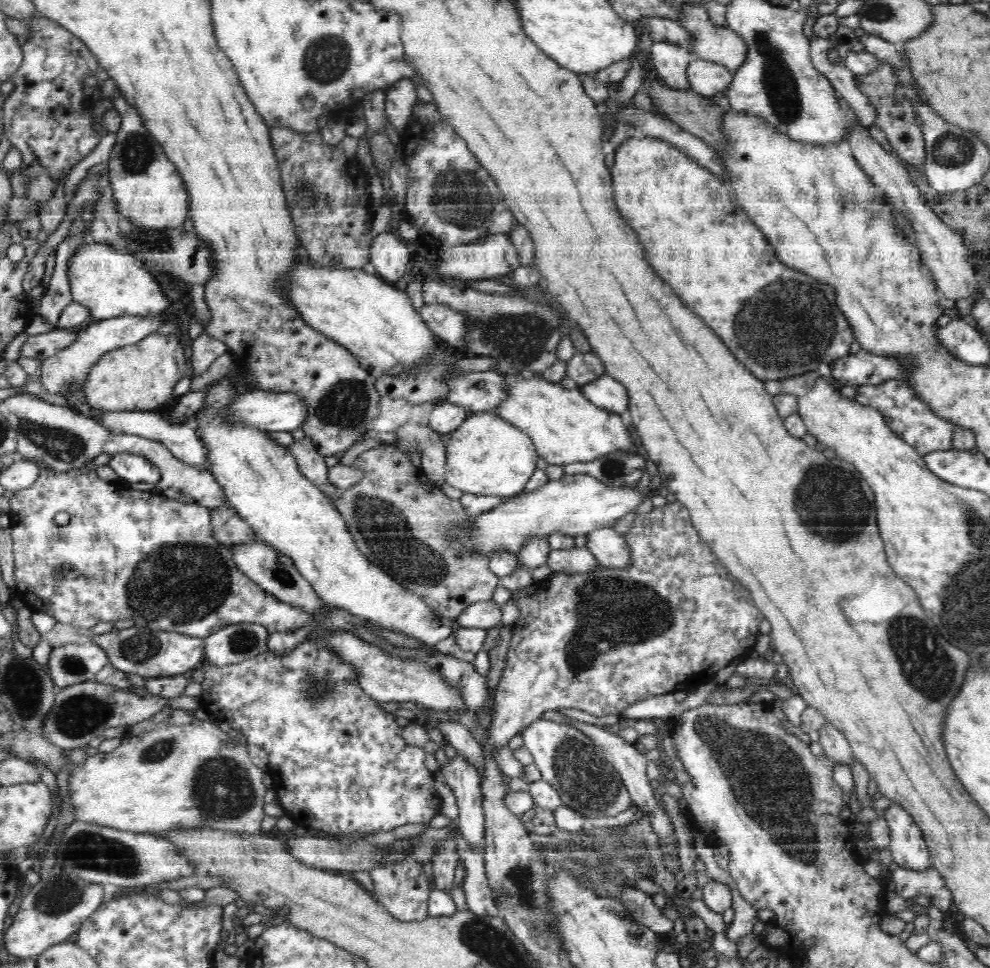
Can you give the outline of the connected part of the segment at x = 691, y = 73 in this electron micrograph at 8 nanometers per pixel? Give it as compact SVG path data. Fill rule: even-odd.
M694 58L686 70L691 90L708 98L725 92L733 81L728 67L700 58Z

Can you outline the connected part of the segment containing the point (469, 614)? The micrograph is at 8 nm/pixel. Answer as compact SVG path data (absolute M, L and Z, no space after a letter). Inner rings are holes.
M492 599L470 604L458 619L456 627L492 629L502 621L501 606Z

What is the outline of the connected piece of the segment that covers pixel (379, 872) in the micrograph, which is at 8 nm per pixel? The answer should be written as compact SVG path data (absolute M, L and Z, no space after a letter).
M411 857L390 865L376 864L370 868L369 874L373 880L372 894L388 912L402 921L421 921L429 914L427 903L430 893L433 891L432 878L428 877L422 869L422 863L418 863Z

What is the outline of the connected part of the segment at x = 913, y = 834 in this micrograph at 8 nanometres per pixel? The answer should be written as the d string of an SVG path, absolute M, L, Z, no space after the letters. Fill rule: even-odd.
M894 801L882 816L887 820L890 829L891 841L888 848L893 857L893 867L920 872L932 867L922 829L914 823L912 815Z

